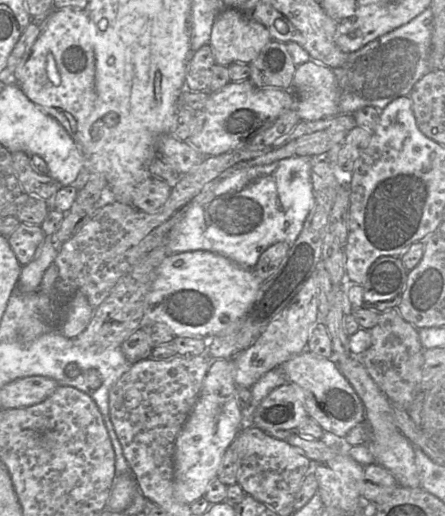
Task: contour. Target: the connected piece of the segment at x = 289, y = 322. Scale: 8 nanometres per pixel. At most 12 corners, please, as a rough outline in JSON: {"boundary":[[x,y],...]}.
{"boundary":[[315,269],[233,358],[237,386],[306,350],[319,321]]}

